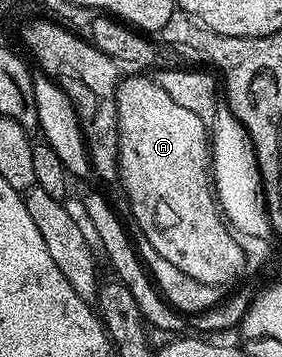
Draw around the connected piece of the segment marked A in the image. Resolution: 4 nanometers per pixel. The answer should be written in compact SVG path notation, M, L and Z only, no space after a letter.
M138 74L142 76L130 76L121 81L116 94L116 106L118 107L118 171L117 175L122 176L122 188L126 191L126 196L130 199L130 212L134 215L134 220L138 223L140 231L146 235L149 247L156 254L160 254L160 258L168 258L168 262L172 262L172 266L176 266L180 270L184 270L184 274L189 274L191 278L196 278L196 282L201 284L213 284L215 286L226 286L229 280L234 280L238 276L238 271L243 271L246 256L240 250L240 246L236 246L236 238L234 232L228 227L227 221L224 219L219 209L217 199L215 197L215 189L212 187L212 159L211 159L211 137L208 135L208 125L200 118L196 118L196 114L192 114L192 110L188 110L185 106L180 106L172 99L168 90L164 90L161 83L157 79L149 80L148 75Z

